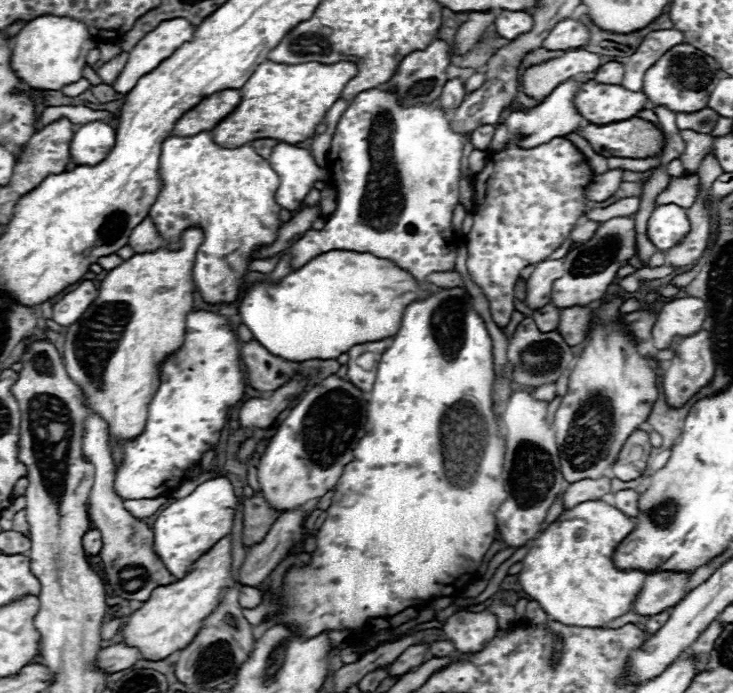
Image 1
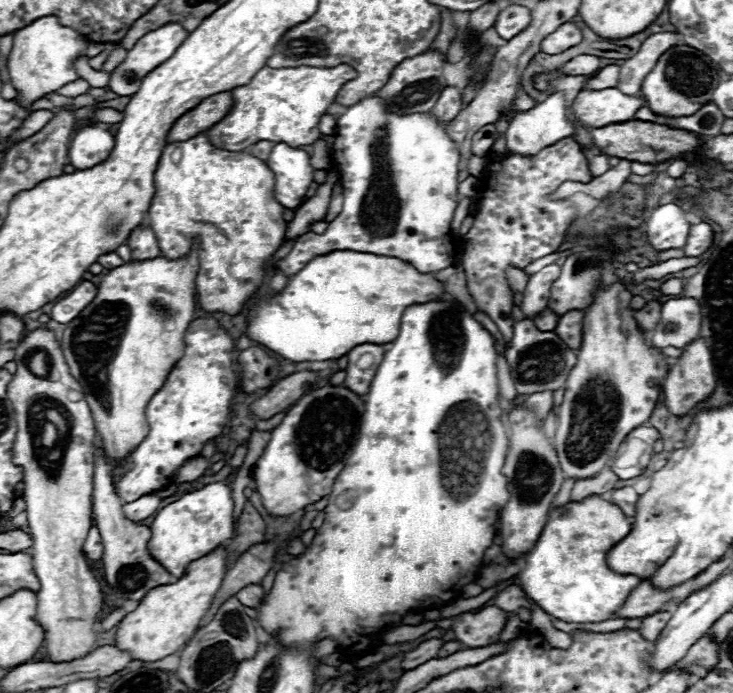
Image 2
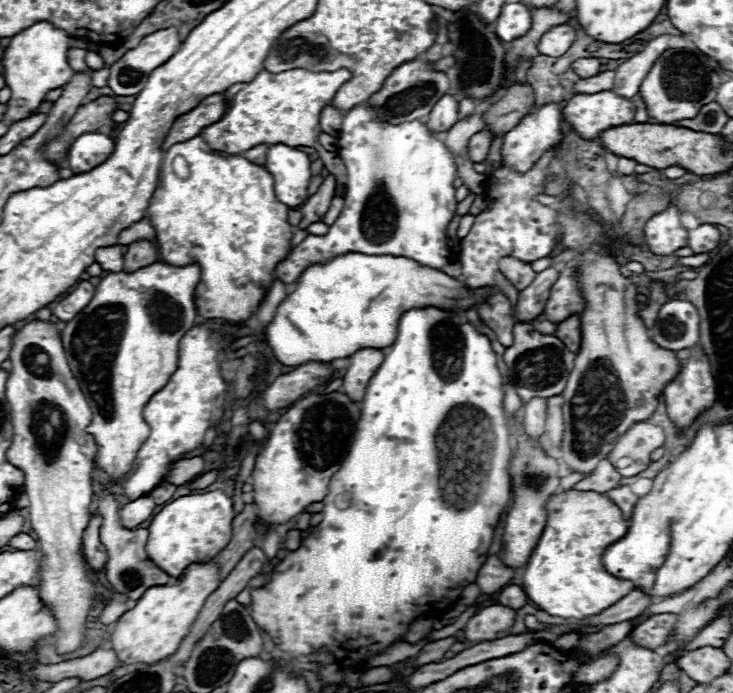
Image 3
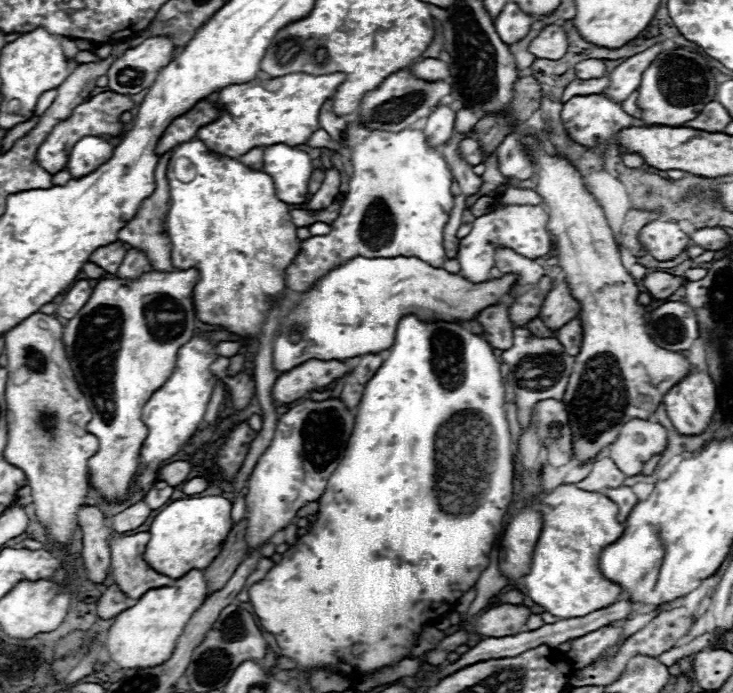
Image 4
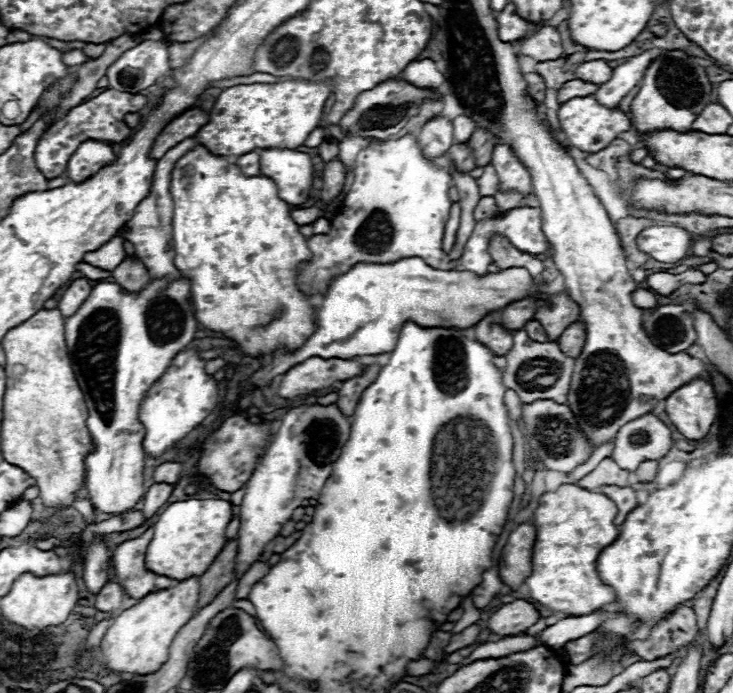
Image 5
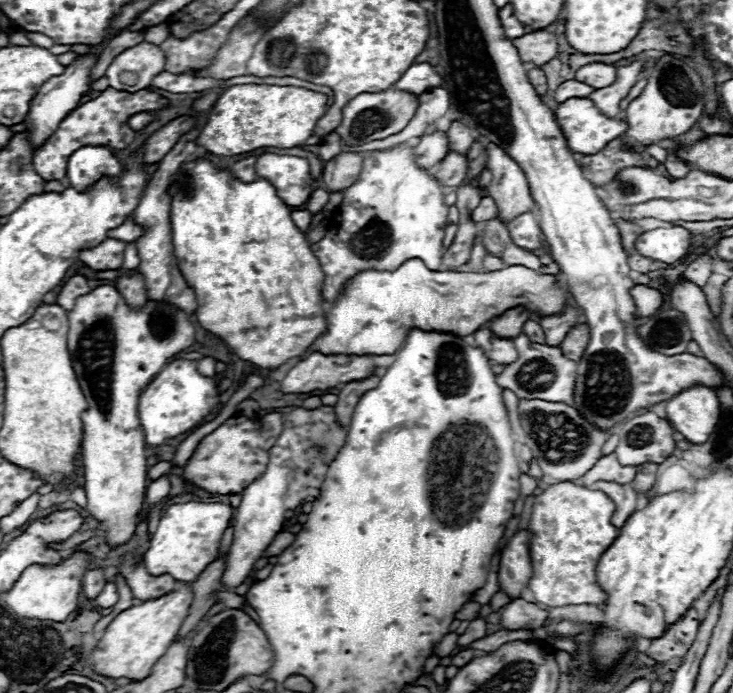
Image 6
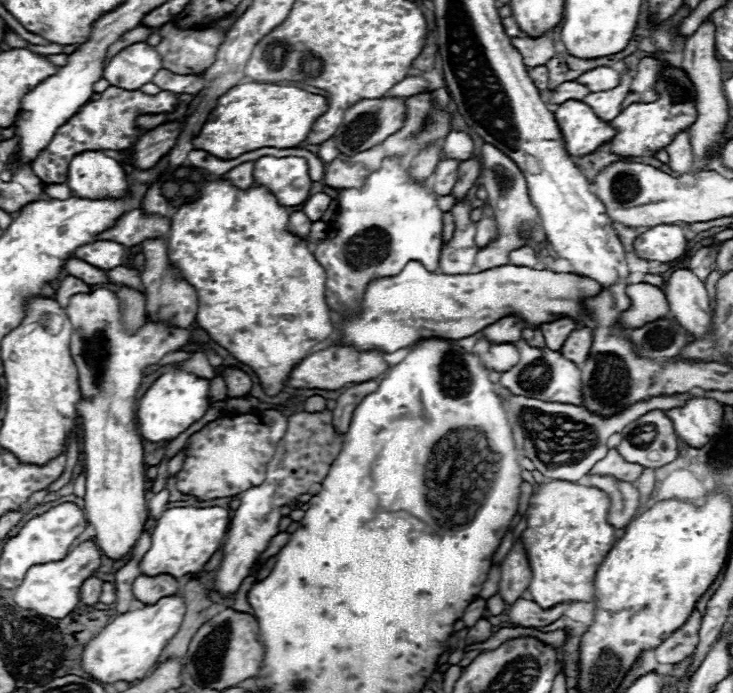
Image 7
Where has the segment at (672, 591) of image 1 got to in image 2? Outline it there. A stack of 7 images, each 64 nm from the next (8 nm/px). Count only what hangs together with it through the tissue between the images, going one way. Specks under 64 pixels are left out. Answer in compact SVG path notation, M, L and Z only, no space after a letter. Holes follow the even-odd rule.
M642 582L630 592L624 606L620 606L612 614L612 618L646 618L646 616L652 616L670 598L672 598L672 590L656 590L652 586L652 582Z

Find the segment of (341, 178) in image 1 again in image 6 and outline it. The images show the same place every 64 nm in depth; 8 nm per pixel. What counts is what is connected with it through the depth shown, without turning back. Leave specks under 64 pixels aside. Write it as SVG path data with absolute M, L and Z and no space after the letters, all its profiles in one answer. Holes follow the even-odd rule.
M406 144L390 150L376 150L364 160L360 180L342 192L342 202L330 218L326 236L312 244L312 252L326 274L322 296L336 302L344 284L362 270L396 270L412 256L424 260L432 270L442 266L442 238L448 206L444 204L444 188L420 170L414 154Z

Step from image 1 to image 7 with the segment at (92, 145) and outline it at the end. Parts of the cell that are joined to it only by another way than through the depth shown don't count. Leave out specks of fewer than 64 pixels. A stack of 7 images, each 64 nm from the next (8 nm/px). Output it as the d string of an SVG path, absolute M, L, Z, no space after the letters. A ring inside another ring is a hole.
M104 152L76 154L68 166L66 184L76 196L90 200L122 198L128 194L124 168Z

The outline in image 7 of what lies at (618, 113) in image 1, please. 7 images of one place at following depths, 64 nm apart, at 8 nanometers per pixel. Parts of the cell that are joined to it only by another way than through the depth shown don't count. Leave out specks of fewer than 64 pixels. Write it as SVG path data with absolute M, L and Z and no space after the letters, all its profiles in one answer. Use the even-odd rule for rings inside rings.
M568 100L554 110L554 118L570 156L586 156L614 138L616 130L600 120L584 102Z

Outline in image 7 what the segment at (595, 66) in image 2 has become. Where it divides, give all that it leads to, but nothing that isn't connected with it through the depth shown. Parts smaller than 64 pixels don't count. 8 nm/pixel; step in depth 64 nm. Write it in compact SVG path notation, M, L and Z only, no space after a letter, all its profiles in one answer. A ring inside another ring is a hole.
M600 66L590 72L584 72L578 80L580 80L580 84L588 84L590 92L604 92L604 90L616 88L616 84L620 84L620 74L608 66Z

